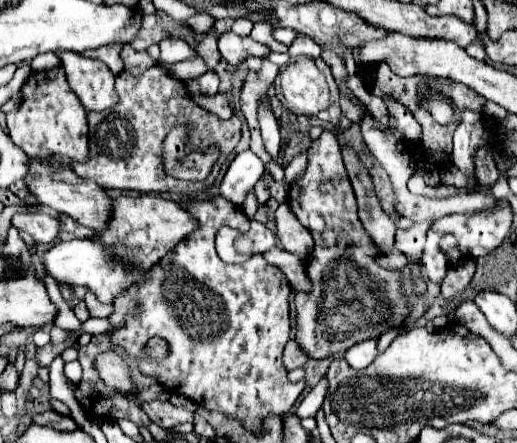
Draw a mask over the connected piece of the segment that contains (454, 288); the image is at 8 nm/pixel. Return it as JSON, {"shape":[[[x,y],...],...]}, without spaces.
{"shape":[[[469,258],[469,260],[465,260],[465,264],[453,264],[447,270],[447,276],[441,284],[441,294],[445,296],[447,302],[451,302],[451,298],[465,292],[465,288],[469,286],[469,282],[475,274],[475,264],[477,264],[475,258]]]}

